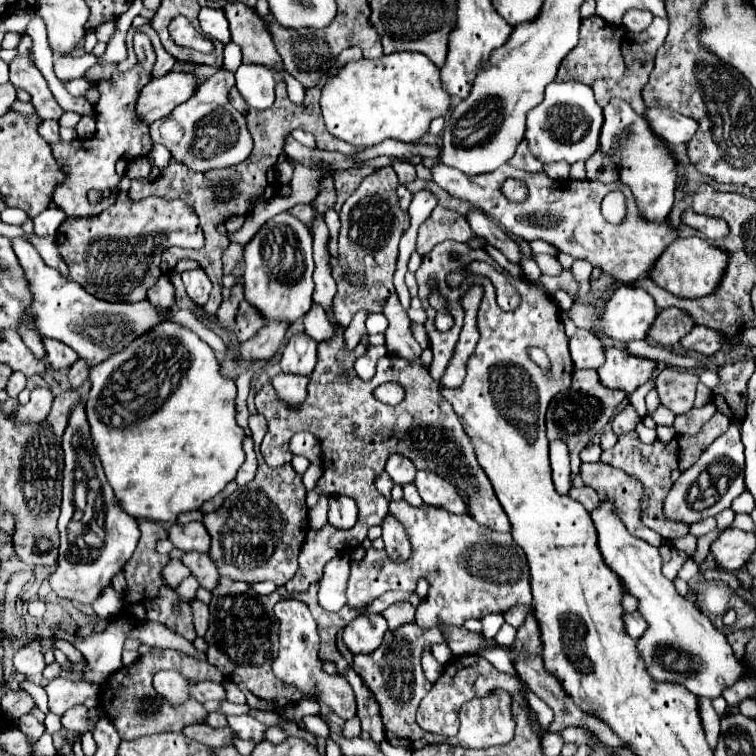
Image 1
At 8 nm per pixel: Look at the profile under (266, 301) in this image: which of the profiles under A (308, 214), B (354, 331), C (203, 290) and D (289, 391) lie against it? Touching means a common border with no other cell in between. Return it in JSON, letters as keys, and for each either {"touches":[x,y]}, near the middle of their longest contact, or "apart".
{"A":{"touches":[299,220]},"B":"apart","C":"apart","D":"apart"}

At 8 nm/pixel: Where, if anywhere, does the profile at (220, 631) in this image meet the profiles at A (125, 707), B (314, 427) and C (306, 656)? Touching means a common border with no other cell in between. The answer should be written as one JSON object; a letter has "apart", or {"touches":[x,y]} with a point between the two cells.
{"A":{"touches":[216,666]},"B":{"touches":[286,590]},"C":{"touches":[277,652]}}

